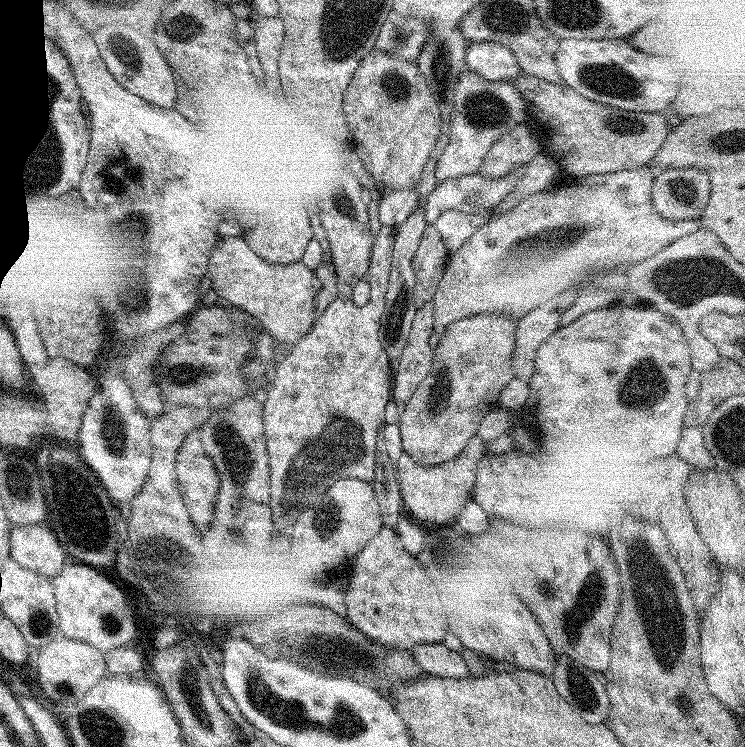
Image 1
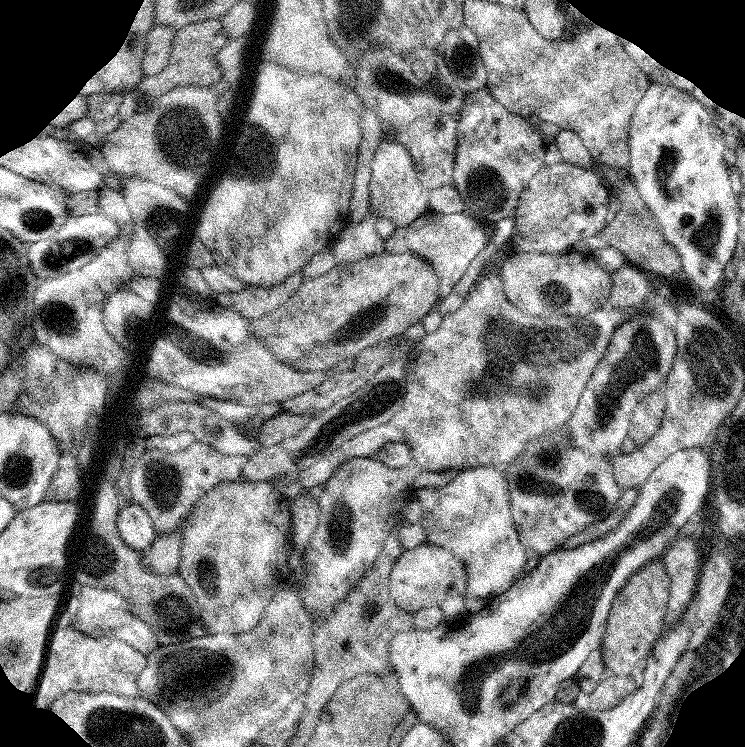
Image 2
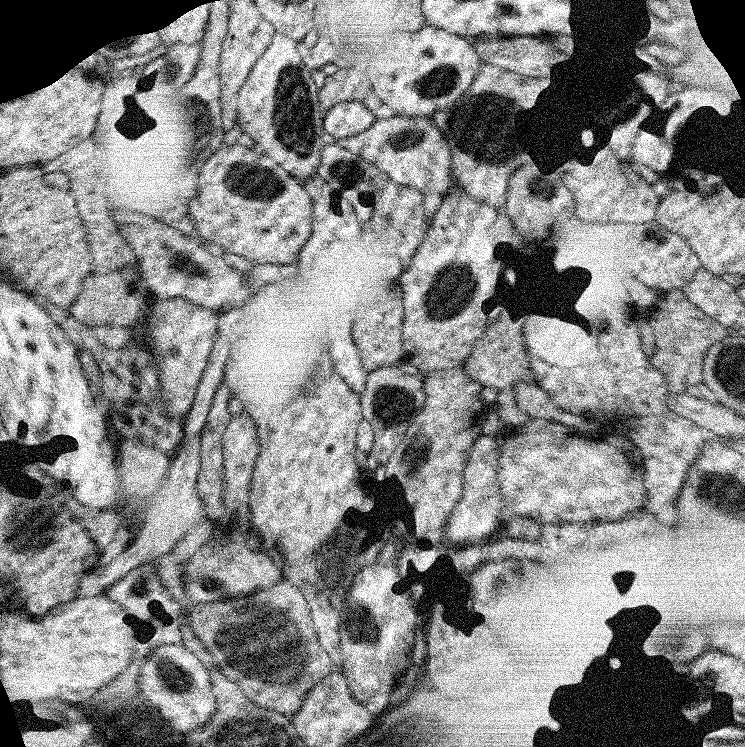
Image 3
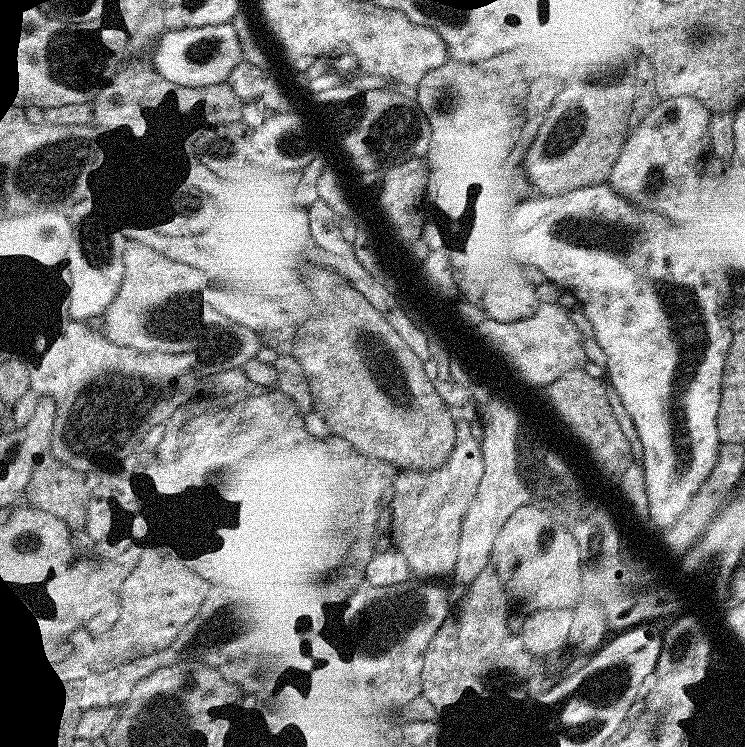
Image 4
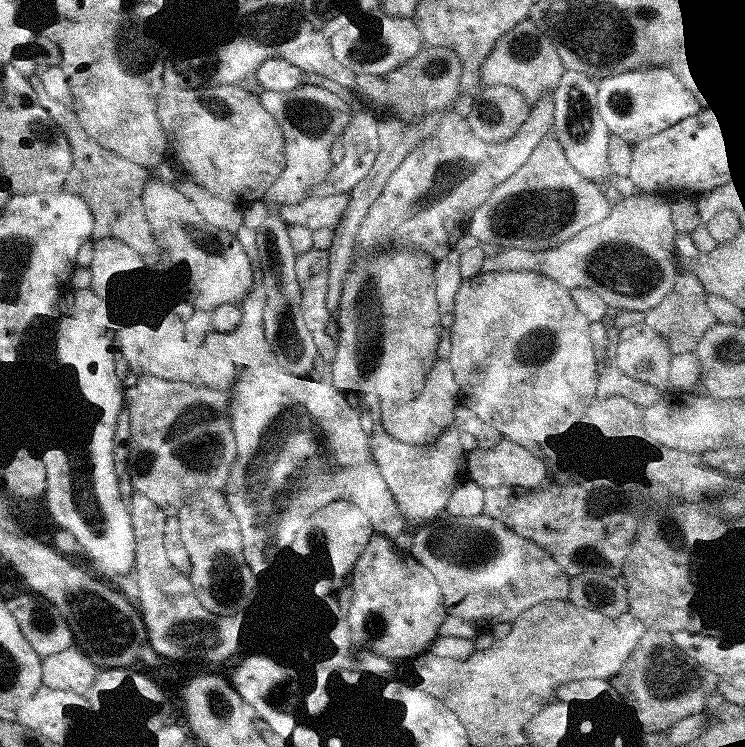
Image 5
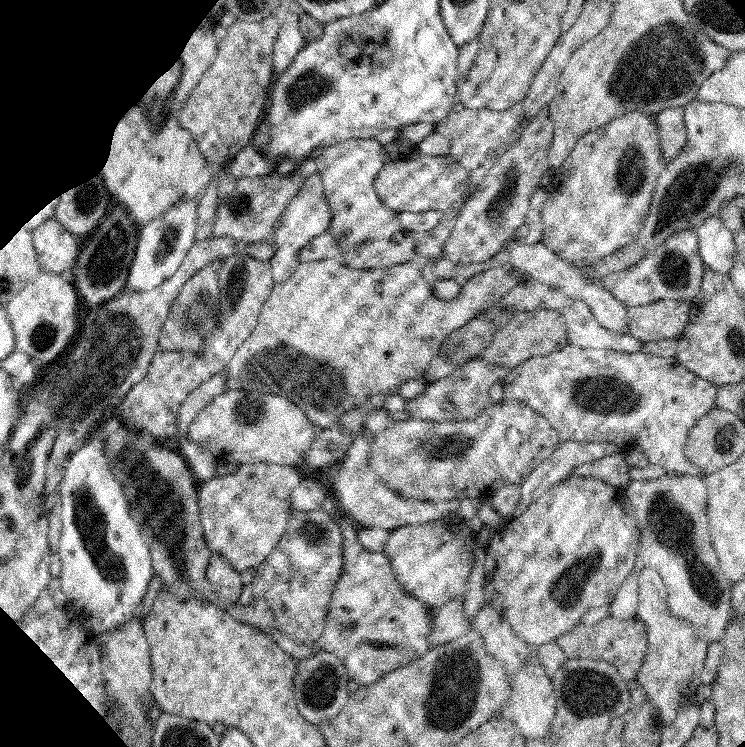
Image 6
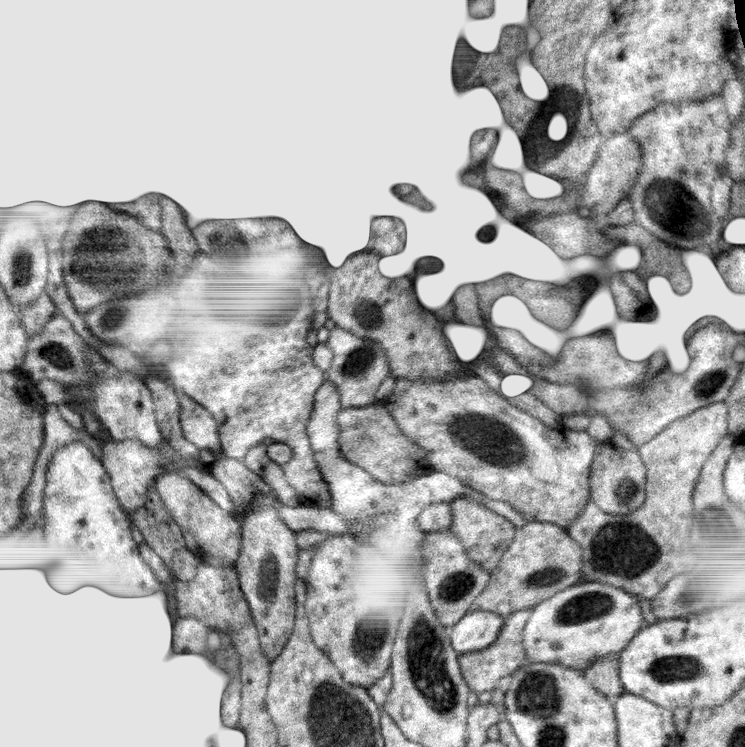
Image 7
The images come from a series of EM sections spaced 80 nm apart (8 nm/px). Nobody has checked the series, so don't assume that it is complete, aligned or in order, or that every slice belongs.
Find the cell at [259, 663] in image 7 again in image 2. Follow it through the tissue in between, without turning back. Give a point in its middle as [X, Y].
[273, 738]

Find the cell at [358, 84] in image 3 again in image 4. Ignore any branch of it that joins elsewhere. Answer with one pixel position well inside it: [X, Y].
[371, 130]

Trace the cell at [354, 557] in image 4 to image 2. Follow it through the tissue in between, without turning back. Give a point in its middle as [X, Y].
[354, 242]

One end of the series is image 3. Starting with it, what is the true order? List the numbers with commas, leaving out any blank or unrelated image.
3, 7, 6, 1, 2, 5, 4

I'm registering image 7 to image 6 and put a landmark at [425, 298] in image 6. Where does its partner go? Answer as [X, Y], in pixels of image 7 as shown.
[268, 431]

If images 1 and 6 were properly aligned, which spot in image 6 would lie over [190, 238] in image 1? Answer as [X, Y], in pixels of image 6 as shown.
[357, 126]

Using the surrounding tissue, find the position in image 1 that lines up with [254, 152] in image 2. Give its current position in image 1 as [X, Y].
[635, 392]

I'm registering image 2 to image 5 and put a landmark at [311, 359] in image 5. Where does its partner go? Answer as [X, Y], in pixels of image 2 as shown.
[388, 361]

